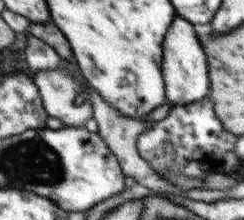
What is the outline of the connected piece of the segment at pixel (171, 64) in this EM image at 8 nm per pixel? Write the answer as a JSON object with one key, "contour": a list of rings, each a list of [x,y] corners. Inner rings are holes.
{"contour":[[[176,16],[170,25],[170,31],[164,39],[164,57],[162,73],[166,102],[172,107],[183,107],[193,101],[202,99],[208,93],[208,71],[206,71],[206,55],[194,31],[194,24],[183,17]]]}

